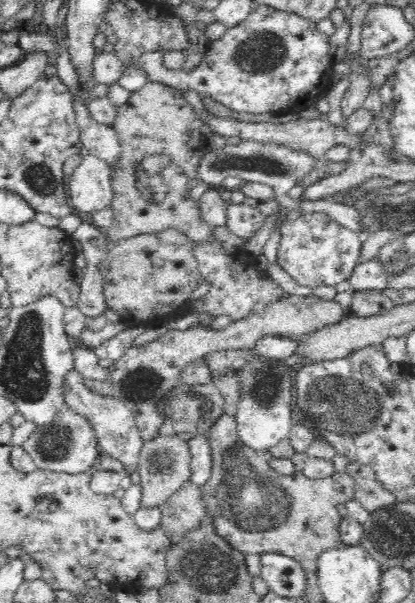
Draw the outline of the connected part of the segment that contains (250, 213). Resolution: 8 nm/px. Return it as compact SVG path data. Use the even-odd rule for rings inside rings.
M245 203L229 204L226 206L226 221L229 234L242 238L253 236L263 226L265 216L257 208Z

